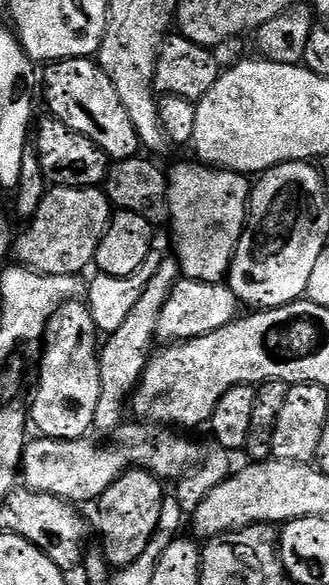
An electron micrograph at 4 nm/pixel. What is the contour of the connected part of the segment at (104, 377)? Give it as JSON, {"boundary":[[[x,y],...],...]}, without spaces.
{"boundary":[[[168,256],[168,258],[162,259],[160,267],[157,265],[154,273],[150,276],[148,287],[138,296],[138,304],[134,304],[134,308],[130,308],[130,316],[126,316],[122,328],[118,328],[118,332],[107,335],[105,342],[108,343],[105,346],[103,343],[102,349],[99,351],[100,399],[96,413],[95,429],[97,431],[112,432],[121,425],[123,418],[120,417],[123,416],[124,410],[126,414],[126,399],[133,393],[140,377],[144,374],[144,369],[148,366],[150,351],[153,349],[152,342],[154,343],[156,335],[156,324],[162,312],[162,304],[166,304],[170,292],[181,277],[180,263],[176,261],[175,257]]]}

